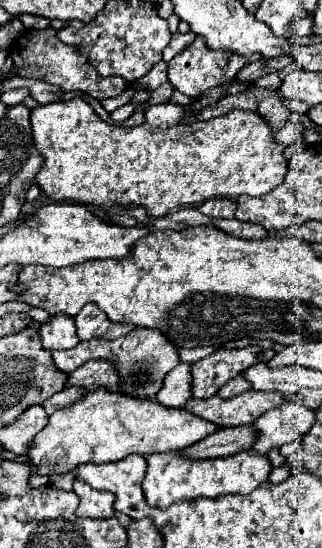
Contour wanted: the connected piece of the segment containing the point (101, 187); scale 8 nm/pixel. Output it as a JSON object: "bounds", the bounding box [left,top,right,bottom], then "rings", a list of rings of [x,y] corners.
{"bounds":[29,97,287,217],"rings":[[[73,97],[69,101],[37,105],[31,109],[29,121],[33,145],[45,159],[35,175],[35,183],[47,197],[55,201],[75,199],[83,205],[103,207],[141,205],[151,217],[165,217],[185,205],[199,205],[213,197],[261,197],[281,185],[287,173],[283,147],[275,143],[275,137],[263,117],[253,111],[233,109],[223,117],[191,125],[175,125],[169,129],[149,127],[147,123],[139,127],[117,127],[101,121],[93,107],[81,97]]]}

